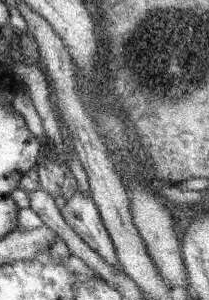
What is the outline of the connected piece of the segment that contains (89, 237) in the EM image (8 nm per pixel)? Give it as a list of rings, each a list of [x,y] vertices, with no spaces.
[[[77,192],[60,209],[60,214],[67,225],[86,242],[86,245],[100,254],[100,258],[122,270],[113,241],[103,225],[98,206],[92,199],[91,193],[87,195]]]

